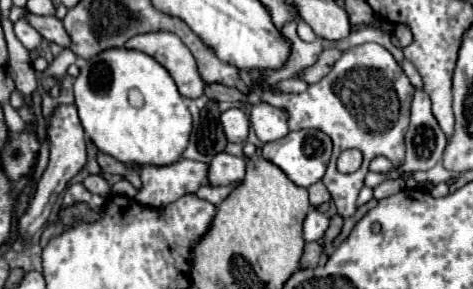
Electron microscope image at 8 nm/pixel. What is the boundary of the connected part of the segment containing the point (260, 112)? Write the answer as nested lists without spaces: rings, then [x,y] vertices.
[[[255,104],[253,106],[251,126],[263,144],[279,140],[289,132],[287,118],[285,118],[283,110],[275,108],[271,104]]]

